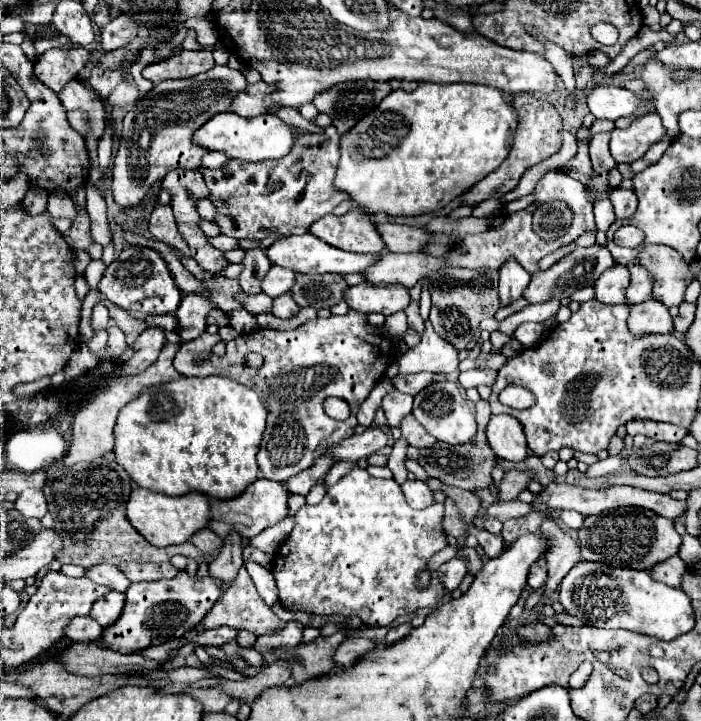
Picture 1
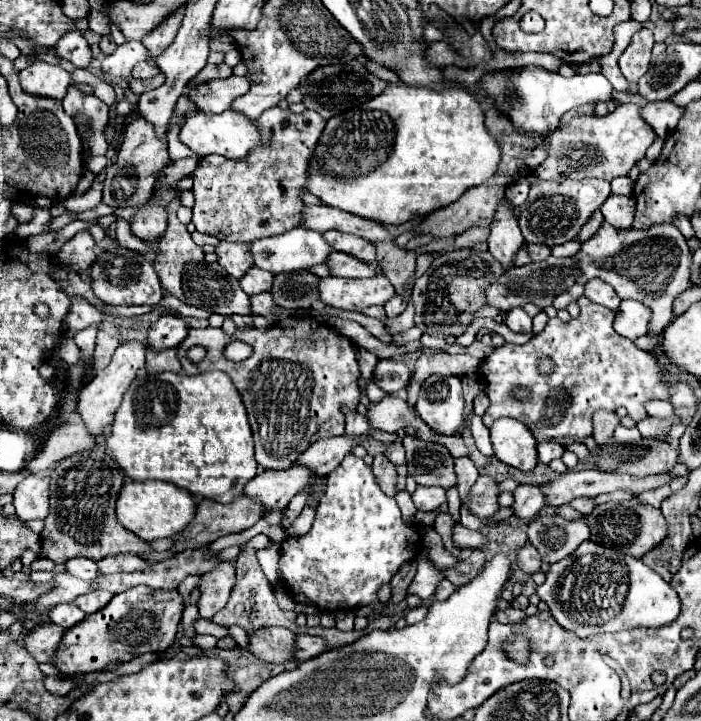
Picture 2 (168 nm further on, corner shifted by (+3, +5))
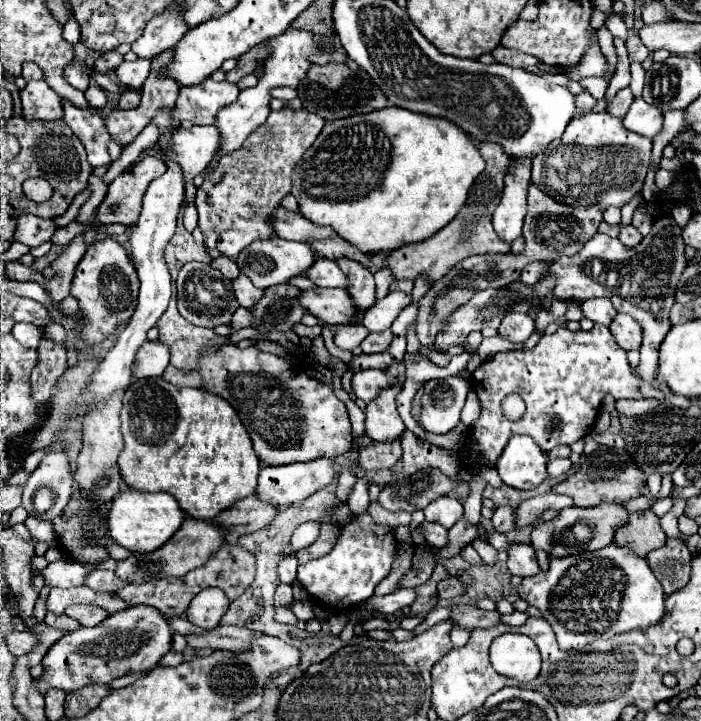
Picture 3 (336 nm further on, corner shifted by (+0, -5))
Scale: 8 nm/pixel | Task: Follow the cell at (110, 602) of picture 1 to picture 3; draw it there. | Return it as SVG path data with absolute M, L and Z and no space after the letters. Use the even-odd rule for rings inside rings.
M72 605L64 613L68 617L72 617L72 619L76 619L82 627L96 627L96 625L100 625L108 617L108 613L104 609L90 607L90 605Z

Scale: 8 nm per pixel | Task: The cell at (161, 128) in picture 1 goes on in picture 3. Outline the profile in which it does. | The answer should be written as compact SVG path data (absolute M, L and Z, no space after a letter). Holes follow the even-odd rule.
M146 151L142 155L144 159L128 167L128 171L124 171L110 183L108 195L104 197L96 213L96 219L100 223L122 223L128 227L136 223L136 219L140 217L144 191L156 177L166 171L160 155L150 153L152 151Z

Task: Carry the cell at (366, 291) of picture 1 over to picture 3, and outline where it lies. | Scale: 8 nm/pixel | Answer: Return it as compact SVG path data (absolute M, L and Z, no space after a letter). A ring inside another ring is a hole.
M314 287L302 291L300 305L326 325L344 325L356 315L356 309L346 289Z

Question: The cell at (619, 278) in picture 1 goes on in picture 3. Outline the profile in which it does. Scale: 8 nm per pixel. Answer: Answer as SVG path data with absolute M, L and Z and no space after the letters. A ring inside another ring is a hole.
M588 299L580 307L582 307L582 315L598 325L608 327L616 317L616 309L612 307L612 303L608 303L608 299Z

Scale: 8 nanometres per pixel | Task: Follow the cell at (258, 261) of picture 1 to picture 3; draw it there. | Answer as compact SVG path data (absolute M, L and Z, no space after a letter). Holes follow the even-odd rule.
M216 257L214 261L212 261L212 267L214 269L218 269L226 279L236 279L238 275L240 275L240 269L238 269L238 265L232 261L232 259L228 259L228 257Z

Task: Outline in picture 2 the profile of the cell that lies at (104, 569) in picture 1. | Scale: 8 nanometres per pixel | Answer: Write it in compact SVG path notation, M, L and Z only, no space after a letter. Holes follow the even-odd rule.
M73 557L65 563L65 567L67 567L67 573L71 573L77 579L85 579L85 581L93 581L101 575L97 569L97 561L85 559L85 557Z

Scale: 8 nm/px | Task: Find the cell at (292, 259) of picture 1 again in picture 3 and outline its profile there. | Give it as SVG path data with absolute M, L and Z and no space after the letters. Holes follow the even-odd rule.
M272 237L272 239L262 239L256 243L250 243L248 249L240 251L240 255L236 257L236 265L240 267L240 273L244 273L256 287L266 289L270 285L288 283L290 277L296 277L302 271L306 271L314 263L314 259L316 259L316 253L312 251L312 247L308 243L284 241L280 237Z

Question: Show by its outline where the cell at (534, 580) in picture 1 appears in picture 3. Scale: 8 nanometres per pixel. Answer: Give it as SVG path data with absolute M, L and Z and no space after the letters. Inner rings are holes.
M481 516L479 524L482 529L486 529L490 533L490 545L492 547L502 547L508 553L508 569L512 571L512 575L518 577L530 577L540 573L538 561L536 561L536 553L532 549L532 545L524 545L524 543L510 543L504 535L498 535L490 523L490 519L484 519Z

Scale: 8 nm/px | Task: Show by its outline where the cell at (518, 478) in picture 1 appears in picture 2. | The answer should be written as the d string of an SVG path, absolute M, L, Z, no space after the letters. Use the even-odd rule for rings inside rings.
M479 475L469 493L469 509L479 517L491 517L499 511L499 483L489 475Z

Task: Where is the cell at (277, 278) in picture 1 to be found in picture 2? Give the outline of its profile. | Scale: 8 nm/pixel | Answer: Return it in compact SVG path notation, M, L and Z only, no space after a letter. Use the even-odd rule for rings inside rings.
M249 269L249 273L241 279L241 287L247 295L257 295L257 293L263 293L267 291L271 285L273 285L273 277L275 273L269 273L269 271L263 271L263 269Z

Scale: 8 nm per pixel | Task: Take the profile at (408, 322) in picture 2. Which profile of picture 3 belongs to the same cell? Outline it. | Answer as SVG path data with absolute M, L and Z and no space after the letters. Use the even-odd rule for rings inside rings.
M386 329L386 331L382 331L382 333L370 333L364 341L362 341L362 345L360 345L360 349L362 349L362 353L382 353L382 351L386 351L388 349L388 345L392 343L392 331L390 329Z

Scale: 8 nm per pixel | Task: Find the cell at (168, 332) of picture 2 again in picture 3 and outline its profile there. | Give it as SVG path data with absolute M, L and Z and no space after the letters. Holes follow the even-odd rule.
M146 341L136 351L136 359L132 365L132 377L160 377L170 363L170 349L158 341Z

